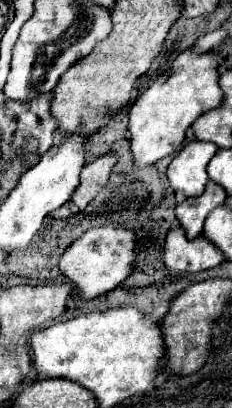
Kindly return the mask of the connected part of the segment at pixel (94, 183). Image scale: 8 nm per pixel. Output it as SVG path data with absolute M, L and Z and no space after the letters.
M112 153L98 157L92 163L86 163L80 171L80 185L72 193L70 201L66 201L60 209L54 211L54 219L72 217L72 215L80 213L82 209L86 209L86 205L98 195L98 191L108 181L108 175L110 175L110 169L114 167L114 163L116 163L116 157Z

